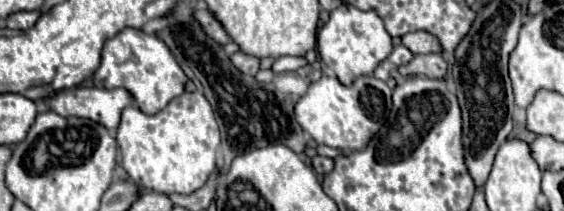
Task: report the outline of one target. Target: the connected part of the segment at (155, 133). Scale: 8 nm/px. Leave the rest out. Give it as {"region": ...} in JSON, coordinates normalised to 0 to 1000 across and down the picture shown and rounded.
{"region":[[[344,431],[323,441],[273,545],[255,536],[241,498],[223,507],[206,668],[216,716],[216,782],[241,877],[294,924],[344,915],[383,791],[390,621],[372,488],[355,431]]]}

